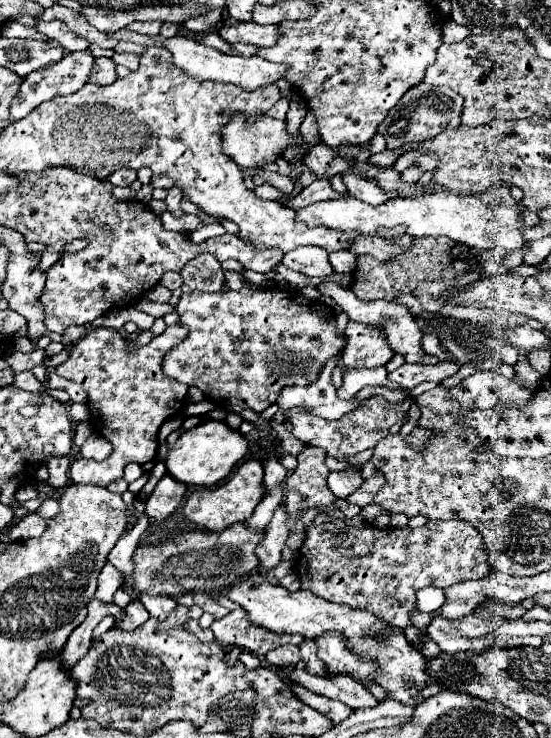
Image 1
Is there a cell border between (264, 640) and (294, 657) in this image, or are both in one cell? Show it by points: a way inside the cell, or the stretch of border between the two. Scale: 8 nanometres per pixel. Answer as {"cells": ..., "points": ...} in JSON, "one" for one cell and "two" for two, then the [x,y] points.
{"cells":"two","points":[[263,659],[265,658],[265,655],[267,655],[267,653],[274,651],[275,649],[277,649],[277,647],[282,647],[288,644],[299,646]]}

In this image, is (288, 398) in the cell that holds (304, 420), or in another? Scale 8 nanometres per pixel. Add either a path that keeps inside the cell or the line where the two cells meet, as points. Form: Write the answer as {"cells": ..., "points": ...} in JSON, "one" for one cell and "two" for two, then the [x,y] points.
{"cells":"two","points":[[285,414],[292,408],[303,408],[310,410],[323,419],[336,421],[364,404],[364,401]]}

